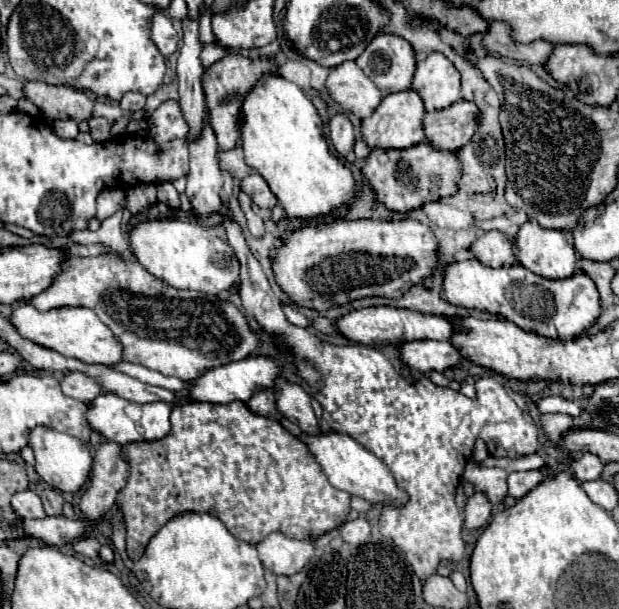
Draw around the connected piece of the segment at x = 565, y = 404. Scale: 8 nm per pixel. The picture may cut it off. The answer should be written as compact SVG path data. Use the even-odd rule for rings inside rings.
M543 397L539 401L539 411L541 413L565 413L577 417L581 407L575 401L567 401L565 397Z

